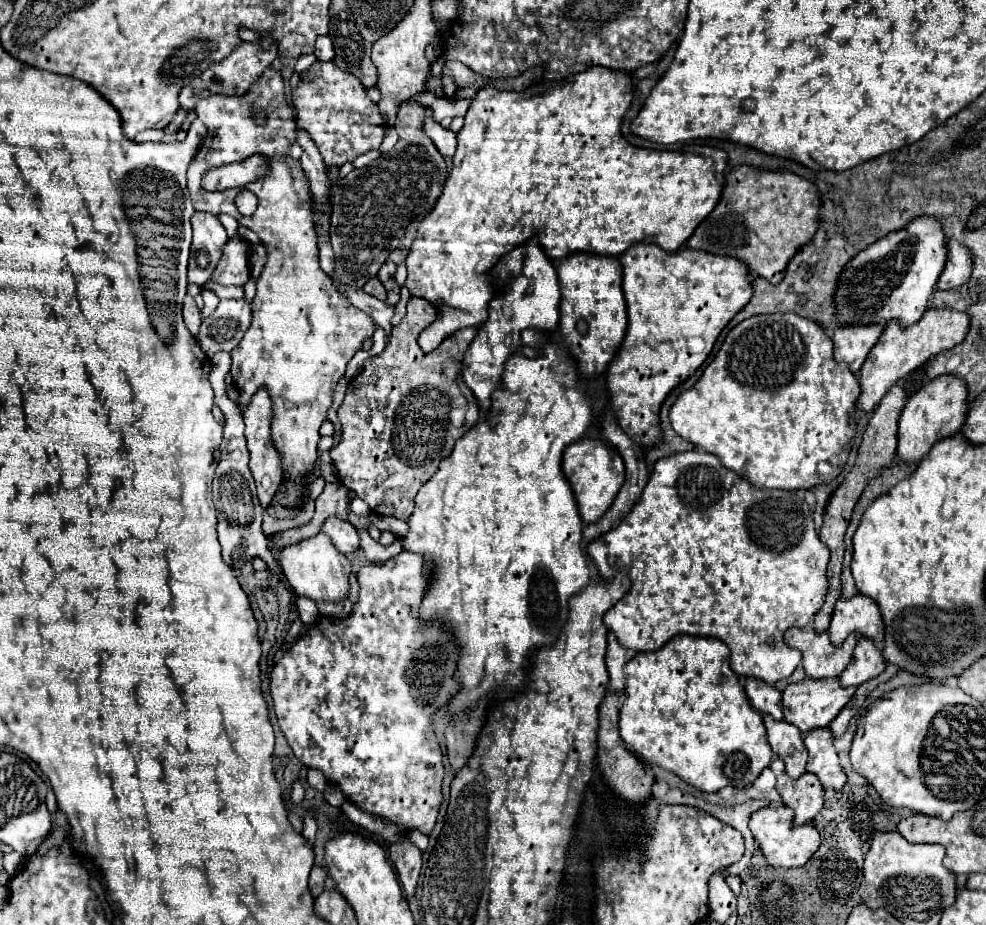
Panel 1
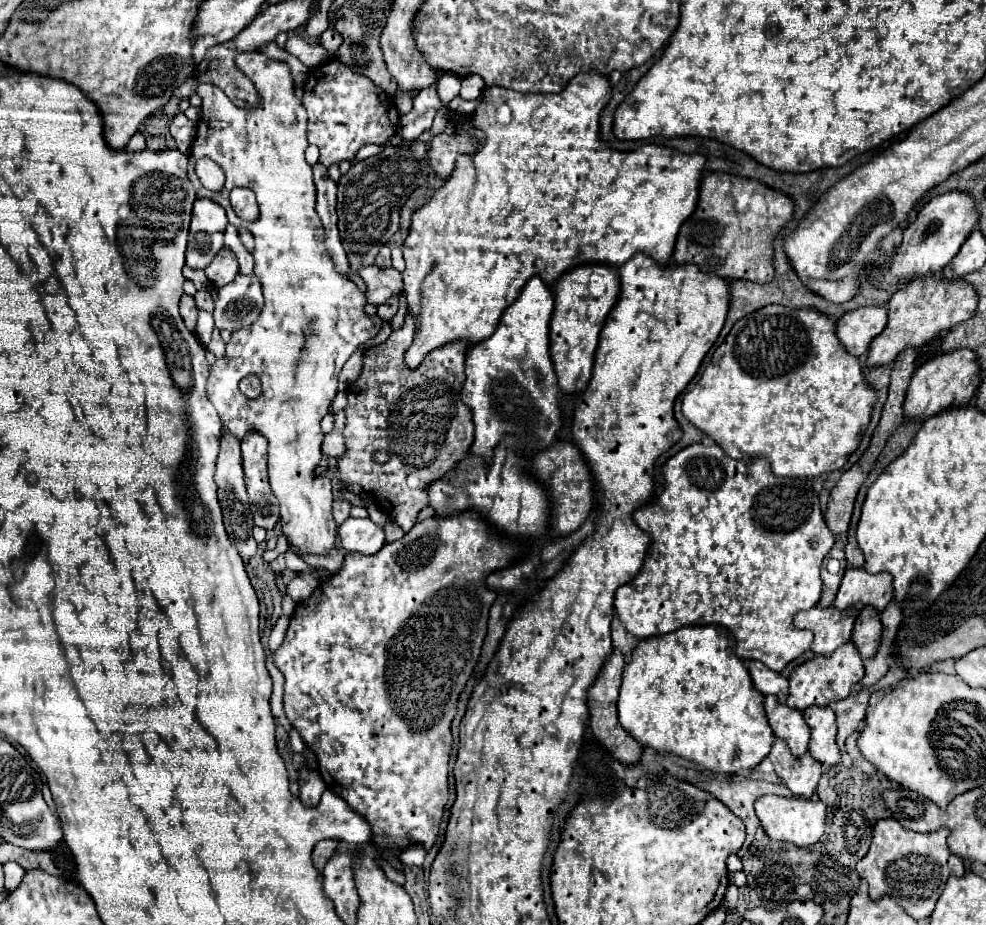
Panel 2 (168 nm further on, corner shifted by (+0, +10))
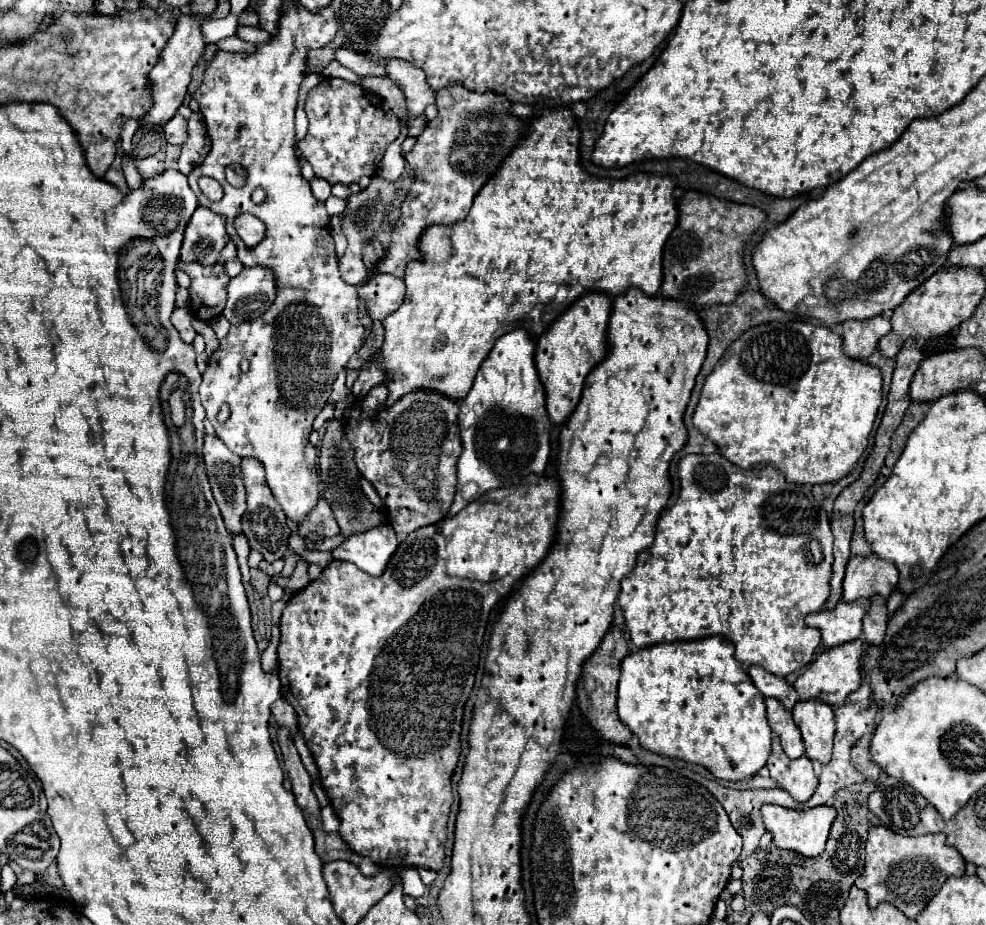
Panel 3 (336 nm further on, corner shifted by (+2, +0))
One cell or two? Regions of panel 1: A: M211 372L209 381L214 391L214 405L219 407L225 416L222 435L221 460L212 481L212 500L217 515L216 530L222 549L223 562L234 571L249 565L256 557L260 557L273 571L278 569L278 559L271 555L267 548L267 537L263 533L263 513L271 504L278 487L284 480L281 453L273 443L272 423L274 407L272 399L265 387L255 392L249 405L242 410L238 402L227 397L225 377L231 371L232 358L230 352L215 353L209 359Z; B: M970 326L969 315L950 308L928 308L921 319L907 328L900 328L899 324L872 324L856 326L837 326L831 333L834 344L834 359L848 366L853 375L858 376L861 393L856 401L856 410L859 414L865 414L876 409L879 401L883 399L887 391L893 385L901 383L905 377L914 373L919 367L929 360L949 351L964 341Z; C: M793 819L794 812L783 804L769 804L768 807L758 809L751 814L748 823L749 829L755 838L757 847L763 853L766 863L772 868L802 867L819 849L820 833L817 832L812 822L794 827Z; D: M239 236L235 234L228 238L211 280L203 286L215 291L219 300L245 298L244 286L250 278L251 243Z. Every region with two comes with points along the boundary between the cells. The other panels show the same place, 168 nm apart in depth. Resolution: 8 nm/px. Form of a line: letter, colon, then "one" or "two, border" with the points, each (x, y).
A: two, border (243, 410), (244, 437), (249, 453), (248, 467), (254, 478), (258, 500), (264, 508)
B: two, border (886, 324), (866, 355), (858, 375)
C: one
D: two, border (211, 280), (224, 285), (243, 286)

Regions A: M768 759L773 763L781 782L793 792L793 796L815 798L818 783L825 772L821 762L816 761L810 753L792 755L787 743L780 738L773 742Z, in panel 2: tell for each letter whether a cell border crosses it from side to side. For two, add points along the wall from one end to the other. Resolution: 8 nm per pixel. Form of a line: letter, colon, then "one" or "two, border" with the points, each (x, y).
A: one

